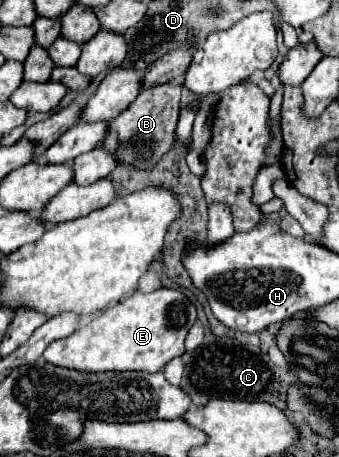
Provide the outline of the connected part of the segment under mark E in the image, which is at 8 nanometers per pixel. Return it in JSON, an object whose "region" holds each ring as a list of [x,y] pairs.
{"region":[[[157,289],[151,293],[133,293],[115,307],[95,317],[87,327],[65,339],[53,341],[43,359],[57,367],[101,373],[101,371],[163,371],[167,361],[183,355],[185,335],[195,323],[195,305],[175,289]]]}

